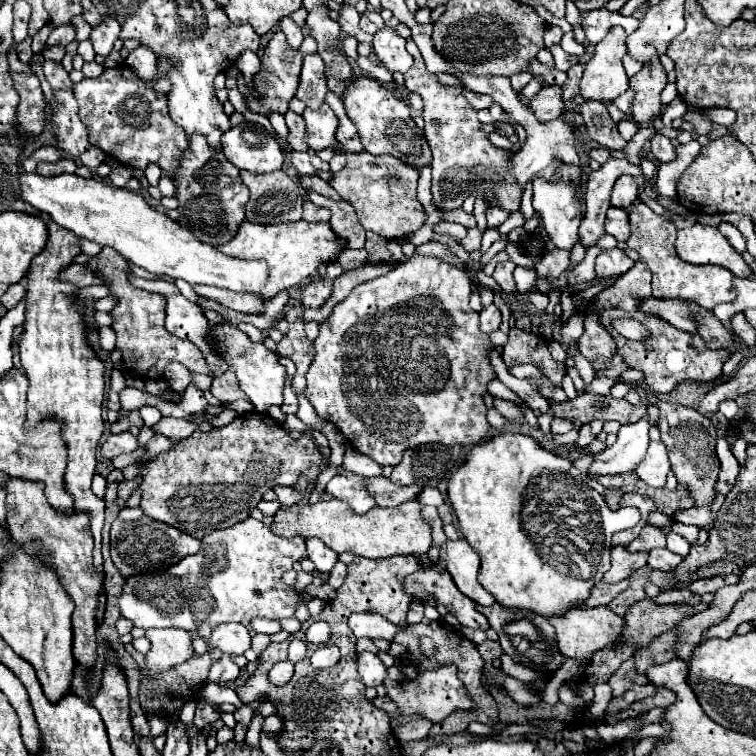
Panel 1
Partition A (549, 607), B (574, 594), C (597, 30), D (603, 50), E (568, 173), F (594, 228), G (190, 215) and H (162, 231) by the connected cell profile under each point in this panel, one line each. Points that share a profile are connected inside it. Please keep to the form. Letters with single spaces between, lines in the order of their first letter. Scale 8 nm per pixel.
A B
C
D
E
F
G
H

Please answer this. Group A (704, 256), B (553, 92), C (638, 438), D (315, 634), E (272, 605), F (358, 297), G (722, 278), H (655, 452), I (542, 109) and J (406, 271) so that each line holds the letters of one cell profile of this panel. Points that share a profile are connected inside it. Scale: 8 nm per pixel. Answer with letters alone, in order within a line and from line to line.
A
B I
C
D
E
F J
G
H

